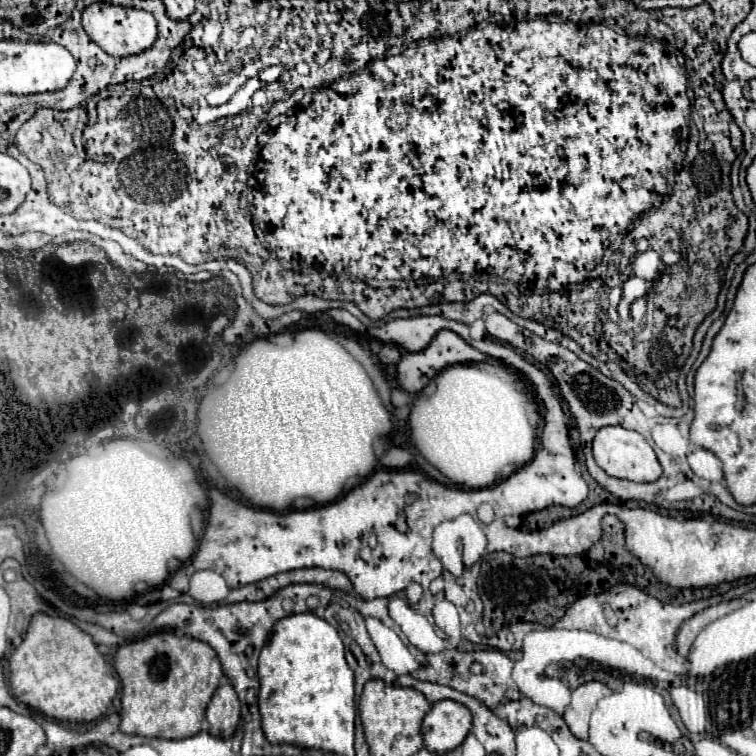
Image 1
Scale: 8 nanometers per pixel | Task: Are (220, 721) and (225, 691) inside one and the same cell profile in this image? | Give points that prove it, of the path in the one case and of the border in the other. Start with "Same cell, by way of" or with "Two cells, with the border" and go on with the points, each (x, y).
Same cell, by way of (227, 711)

